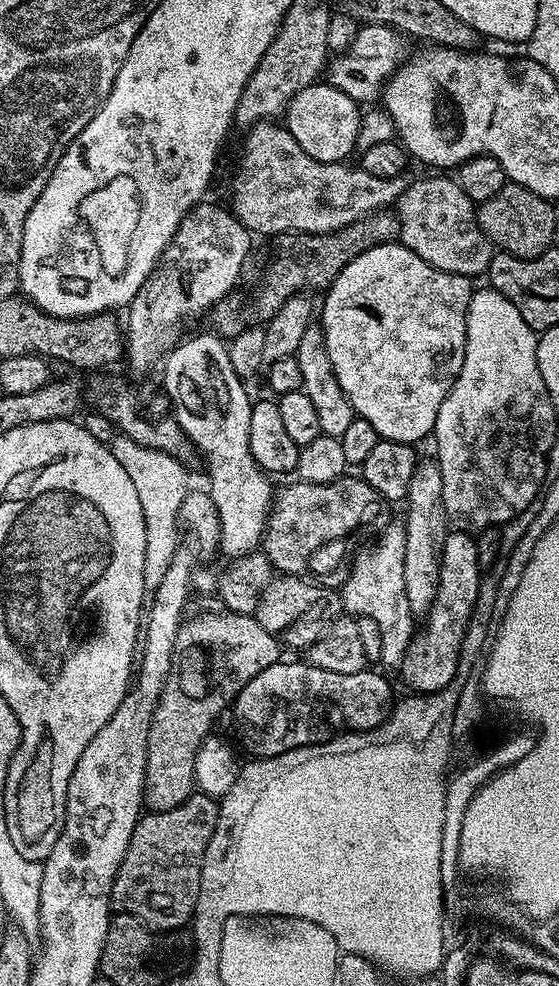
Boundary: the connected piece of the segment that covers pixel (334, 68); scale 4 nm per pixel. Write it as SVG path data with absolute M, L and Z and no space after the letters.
M375 22L357 27L352 45L342 53L333 55L326 68L327 83L332 84L342 94L346 94L361 106L371 105L381 99L384 85L397 72L410 55L409 41L394 28Z

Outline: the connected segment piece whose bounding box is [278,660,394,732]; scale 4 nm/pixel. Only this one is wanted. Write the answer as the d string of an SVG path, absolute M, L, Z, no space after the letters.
M282 660L281 668L296 668L296 688L304 688L304 684L312 684L312 692L316 696L328 696L328 719L333 731L370 730L388 720L394 707L392 688L389 682L372 668L353 674L336 674L323 670L302 660Z

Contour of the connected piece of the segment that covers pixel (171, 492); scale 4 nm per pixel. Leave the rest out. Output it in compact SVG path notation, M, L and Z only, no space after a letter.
M123 434L115 437L110 447L114 458L126 470L126 475L134 482L138 499L142 506L142 518L146 520L146 593L150 594L162 582L166 569L174 559L174 554L182 542L180 530L182 523L180 510L182 502L190 491L188 472L185 461L177 460L175 456L166 454L162 450L154 450L134 442Z

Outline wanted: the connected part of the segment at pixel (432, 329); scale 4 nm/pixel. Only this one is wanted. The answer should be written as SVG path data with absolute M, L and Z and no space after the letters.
M393 242L374 246L370 250L358 254L358 258L354 258L354 262L346 265L342 274L338 274L338 278L334 278L334 282L323 293L324 305L321 308L319 305L318 308L318 327L324 332L326 354L330 354L330 366L334 366L338 386L342 386L357 417L370 422L370 426L374 426L374 430L380 435L381 440L393 440L416 446L419 445L418 442L423 436L431 437L433 435L438 410L442 410L442 402L446 402L446 394L450 394L450 390L462 370L464 351L466 350L466 320L473 291L474 284L469 277L436 269L429 262L418 258L414 251L408 249L404 244Z

